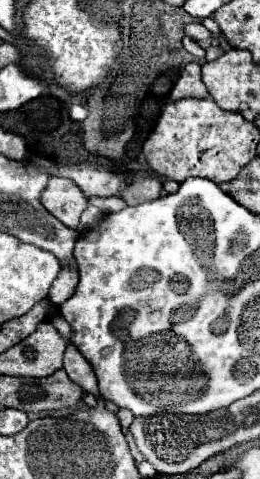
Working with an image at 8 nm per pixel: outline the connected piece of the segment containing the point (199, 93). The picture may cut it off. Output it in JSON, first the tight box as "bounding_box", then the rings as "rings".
{"bounding_box":[170,63,208,101],"rings":[[[188,63],[180,75],[180,79],[176,81],[174,89],[170,91],[170,99],[178,101],[184,97],[196,97],[196,99],[206,99],[208,91],[202,85],[200,79],[200,63]]]}

